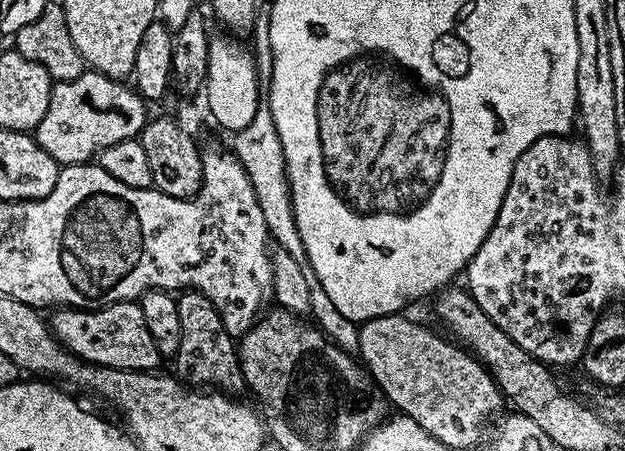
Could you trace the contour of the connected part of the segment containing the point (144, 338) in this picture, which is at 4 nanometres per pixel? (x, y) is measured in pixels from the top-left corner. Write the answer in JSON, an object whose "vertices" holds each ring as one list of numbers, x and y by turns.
{"vertices":[[138,300,115,301,103,309,69,309,59,307,49,317,51,334,62,343,73,357,88,365,101,365,105,369,128,369,129,371,158,370,161,356,149,330]]}

